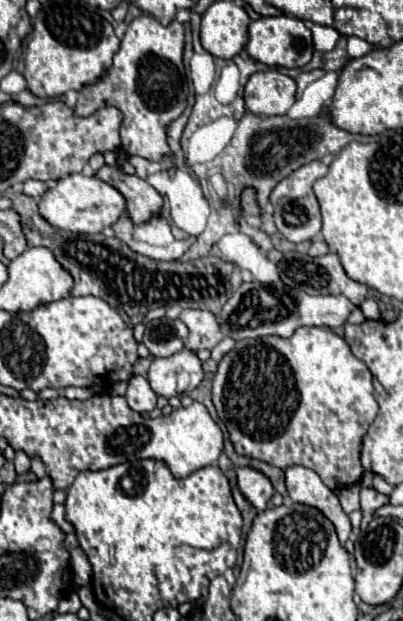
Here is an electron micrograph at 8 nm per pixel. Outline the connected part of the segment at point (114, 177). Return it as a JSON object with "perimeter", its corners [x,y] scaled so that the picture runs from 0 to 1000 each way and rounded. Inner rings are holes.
{"perimeter":[[[258,266],[238,285],[308,314],[313,343],[337,366],[357,362],[377,343],[397,343],[397,330],[407,330],[407,320],[392,314],[392,308],[337,282],[308,282],[303,275]]]}

